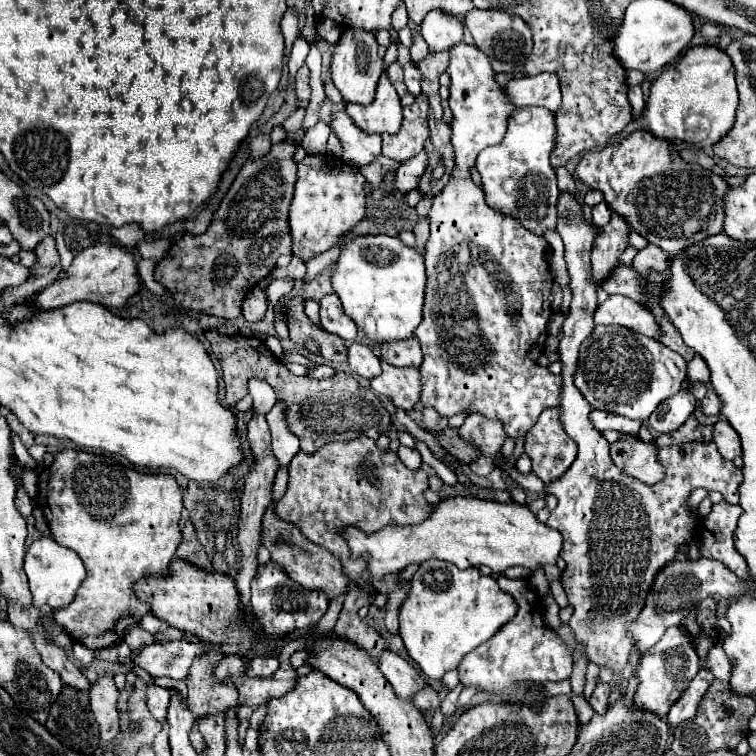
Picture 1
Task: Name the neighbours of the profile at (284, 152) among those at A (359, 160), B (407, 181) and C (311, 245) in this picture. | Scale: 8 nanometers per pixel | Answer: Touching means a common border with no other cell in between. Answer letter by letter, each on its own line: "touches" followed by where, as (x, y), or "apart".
A: apart
B: apart
C: touches (289, 208)

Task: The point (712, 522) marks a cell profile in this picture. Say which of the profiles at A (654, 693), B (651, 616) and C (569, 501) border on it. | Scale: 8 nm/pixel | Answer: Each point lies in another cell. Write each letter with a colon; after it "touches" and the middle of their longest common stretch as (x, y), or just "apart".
A: apart
B: touches (724, 564)
C: touches (730, 503)

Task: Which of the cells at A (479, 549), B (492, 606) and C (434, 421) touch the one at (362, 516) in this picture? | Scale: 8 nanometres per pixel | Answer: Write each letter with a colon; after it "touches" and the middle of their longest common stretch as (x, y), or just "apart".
A: touches (371, 532)
B: touches (399, 606)
C: apart

